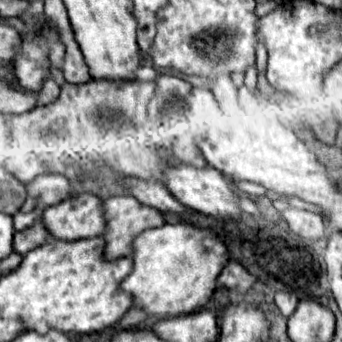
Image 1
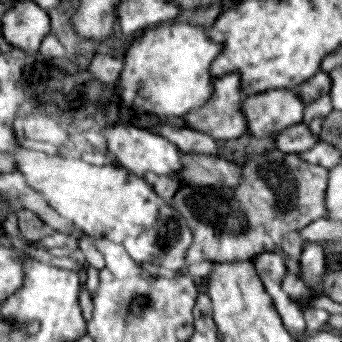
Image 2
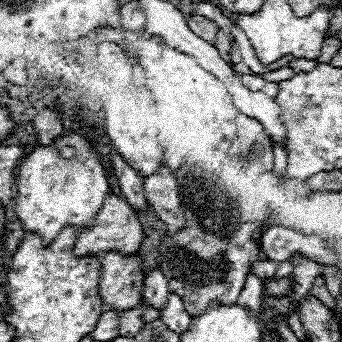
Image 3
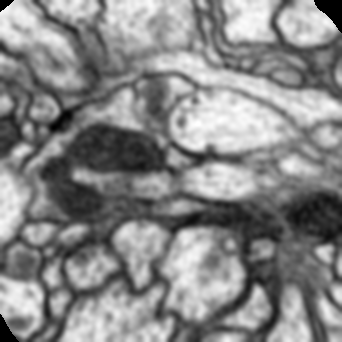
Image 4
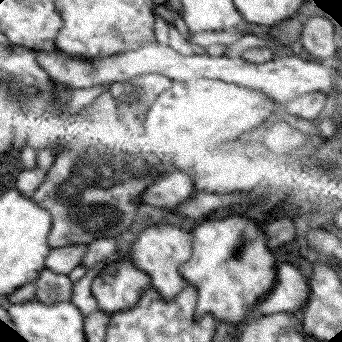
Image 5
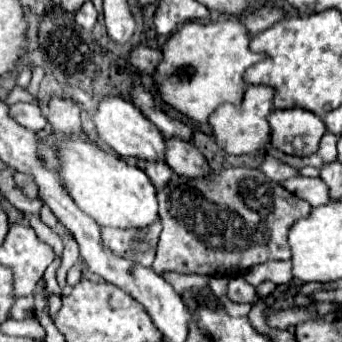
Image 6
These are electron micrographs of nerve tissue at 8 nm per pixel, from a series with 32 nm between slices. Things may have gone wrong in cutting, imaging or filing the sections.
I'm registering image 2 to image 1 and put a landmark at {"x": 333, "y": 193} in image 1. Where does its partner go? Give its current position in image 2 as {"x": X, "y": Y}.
{"x": 15, "y": 161}

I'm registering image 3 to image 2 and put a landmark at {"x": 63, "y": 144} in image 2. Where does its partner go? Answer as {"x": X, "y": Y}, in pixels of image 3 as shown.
{"x": 129, "y": 79}

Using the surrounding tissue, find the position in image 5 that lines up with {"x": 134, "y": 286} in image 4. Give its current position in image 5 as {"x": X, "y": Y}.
{"x": 166, "y": 293}

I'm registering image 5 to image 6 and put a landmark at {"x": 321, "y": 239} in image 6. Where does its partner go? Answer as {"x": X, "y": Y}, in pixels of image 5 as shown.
{"x": 24, "y": 231}

